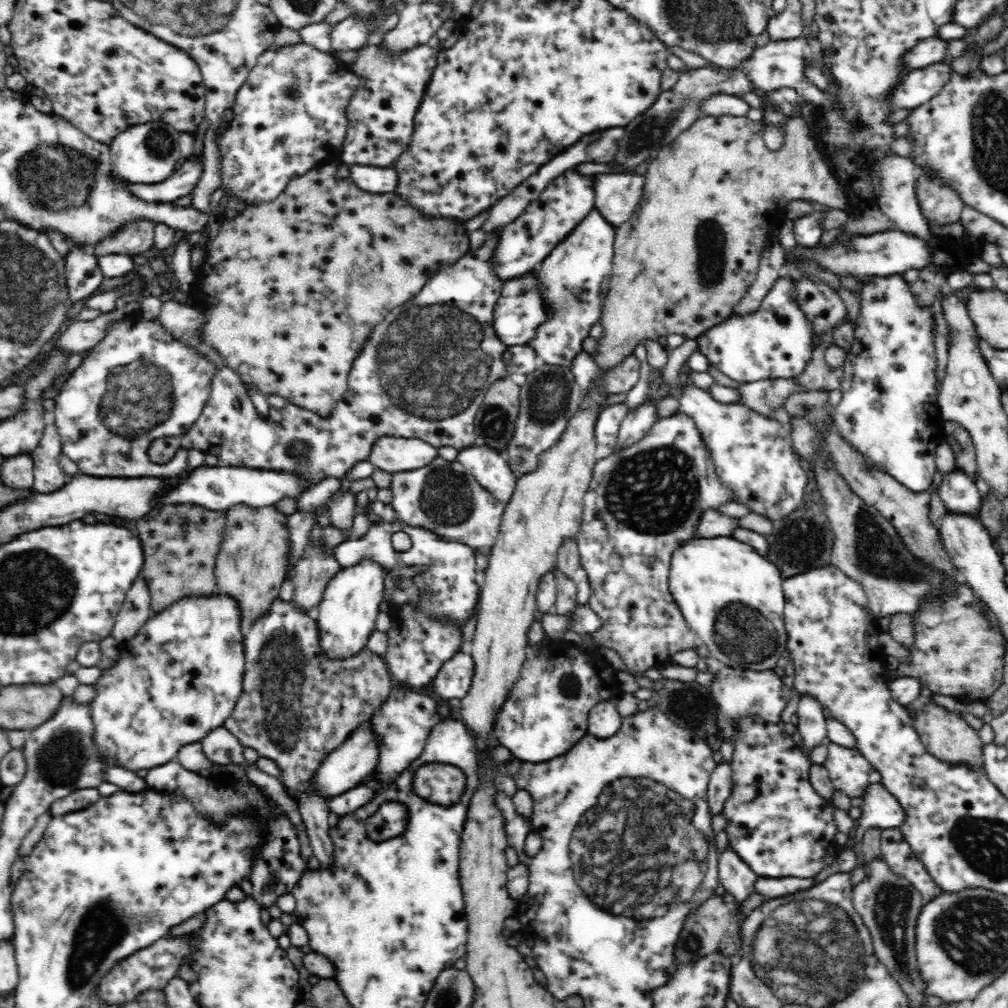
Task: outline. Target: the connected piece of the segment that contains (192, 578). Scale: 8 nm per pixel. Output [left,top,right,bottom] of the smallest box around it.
[132,504,225,614]

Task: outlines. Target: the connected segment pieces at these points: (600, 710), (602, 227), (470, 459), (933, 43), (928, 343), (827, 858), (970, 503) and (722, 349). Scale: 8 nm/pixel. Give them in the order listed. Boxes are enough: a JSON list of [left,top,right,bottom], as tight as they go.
[[588,700,622,738],[529,209,615,367],[458,442,516,504],[903,36,949,71],[833,275,946,492],[723,695,842,878],[938,468,982,516],[696,274,813,383]]

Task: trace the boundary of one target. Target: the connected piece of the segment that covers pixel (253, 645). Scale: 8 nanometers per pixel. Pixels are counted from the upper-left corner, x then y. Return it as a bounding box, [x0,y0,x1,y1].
[223,597,394,868]

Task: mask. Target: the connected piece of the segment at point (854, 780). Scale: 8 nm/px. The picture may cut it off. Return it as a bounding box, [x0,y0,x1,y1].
[823,742,873,798]

